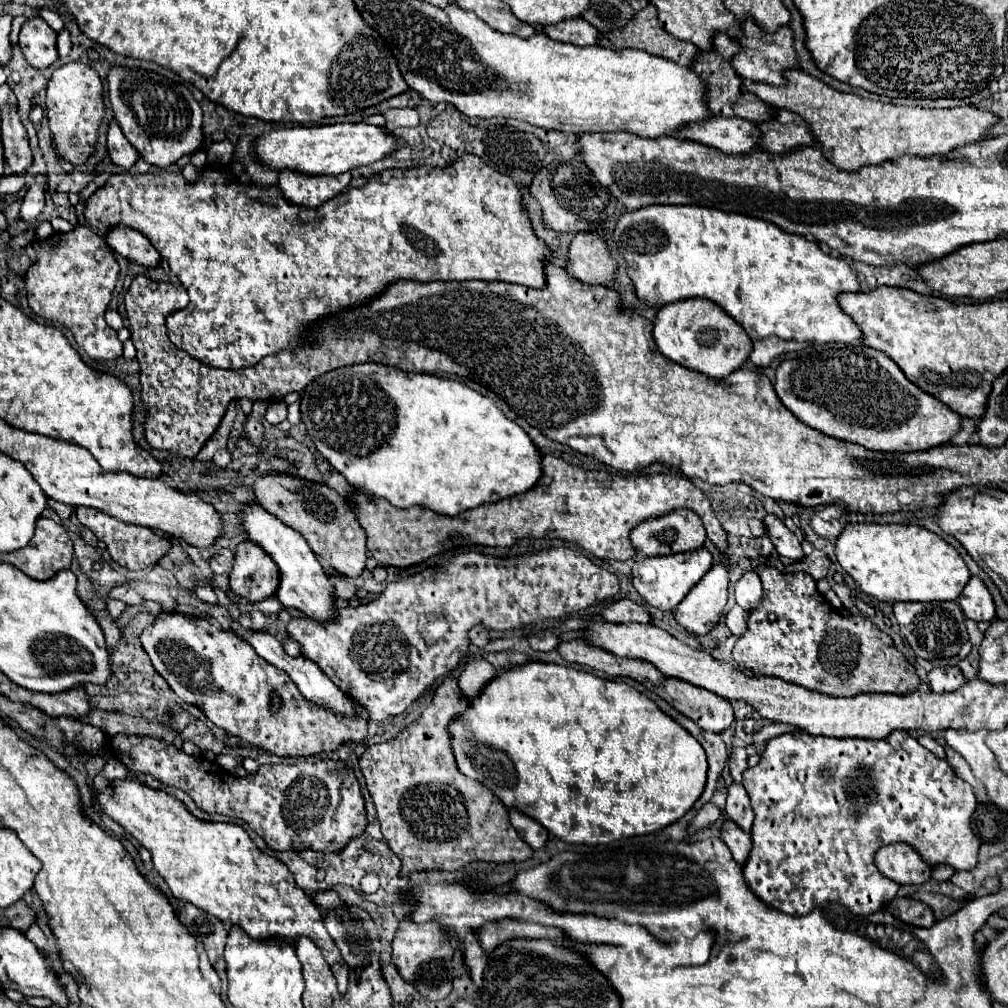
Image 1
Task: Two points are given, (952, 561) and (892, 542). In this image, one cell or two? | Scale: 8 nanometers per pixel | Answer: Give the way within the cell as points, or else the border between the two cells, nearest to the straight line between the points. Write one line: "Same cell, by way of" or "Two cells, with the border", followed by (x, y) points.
Same cell, by way of (926, 561), (906, 556), (890, 546)

